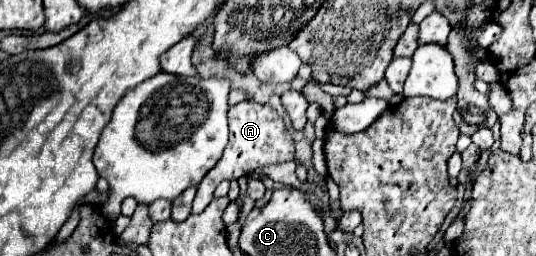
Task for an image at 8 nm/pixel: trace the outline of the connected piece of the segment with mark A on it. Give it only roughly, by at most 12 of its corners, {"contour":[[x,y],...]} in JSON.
{"contour":[[270,106],[230,108],[230,142],[198,184],[192,212],[222,180],[294,158],[294,140]]}

